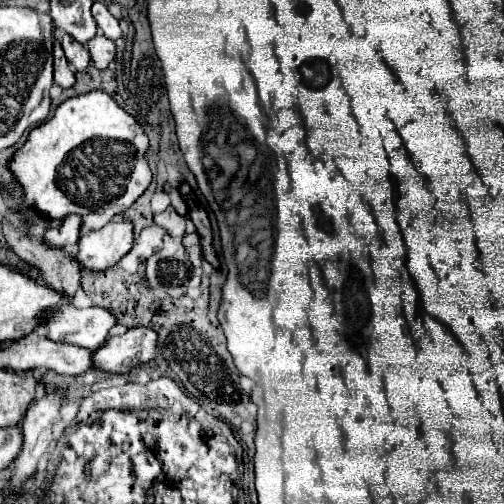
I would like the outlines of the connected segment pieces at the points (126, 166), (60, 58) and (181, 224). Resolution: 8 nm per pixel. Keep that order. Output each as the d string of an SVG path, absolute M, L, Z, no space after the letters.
M90 91L86 95L66 99L64 103L58 105L52 119L34 127L26 143L10 159L8 169L20 183L22 197L26 197L28 207L34 207L50 221L62 221L66 215L70 215L62 223L50 227L44 233L44 239L46 243L50 243L50 247L68 247L78 243L78 231L82 223L80 217L108 207L120 207L124 211L146 191L146 187L152 181L152 171L144 157L146 149L148 149L148 137L140 127L140 123L132 115L128 115L122 107L118 107L118 103L108 93Z
M54 37L54 81L60 87L72 87L74 85L74 73L68 69L68 61L64 57L64 51Z
M168 207L166 211L154 215L154 223L160 225L160 227L164 227L170 233L170 237L174 237L174 239L182 239L184 231L186 231L186 219L180 217L174 211L174 207Z

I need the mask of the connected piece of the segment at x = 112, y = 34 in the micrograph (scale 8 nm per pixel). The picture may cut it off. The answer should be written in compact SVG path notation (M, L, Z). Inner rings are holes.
M96 1L94 5L92 5L92 15L94 15L94 19L96 19L96 23L98 23L98 27L102 29L102 33L108 37L108 39L118 39L120 35L122 35L122 29L120 29L120 23L118 23L118 19L116 17L112 17L110 13L108 13L108 9L106 9L106 5L104 3L100 3L100 1Z

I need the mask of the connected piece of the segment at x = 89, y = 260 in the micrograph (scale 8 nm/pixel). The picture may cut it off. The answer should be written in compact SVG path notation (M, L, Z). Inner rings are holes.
M112 221L98 231L80 237L76 261L90 271L106 271L114 267L132 247L132 223Z

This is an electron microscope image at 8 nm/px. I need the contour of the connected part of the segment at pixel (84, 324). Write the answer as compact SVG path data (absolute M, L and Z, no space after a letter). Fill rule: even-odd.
M70 303L70 307L62 307L62 311L48 311L40 329L44 329L46 337L54 343L74 343L94 351L106 341L114 325L116 317L110 311L100 307L76 309Z

